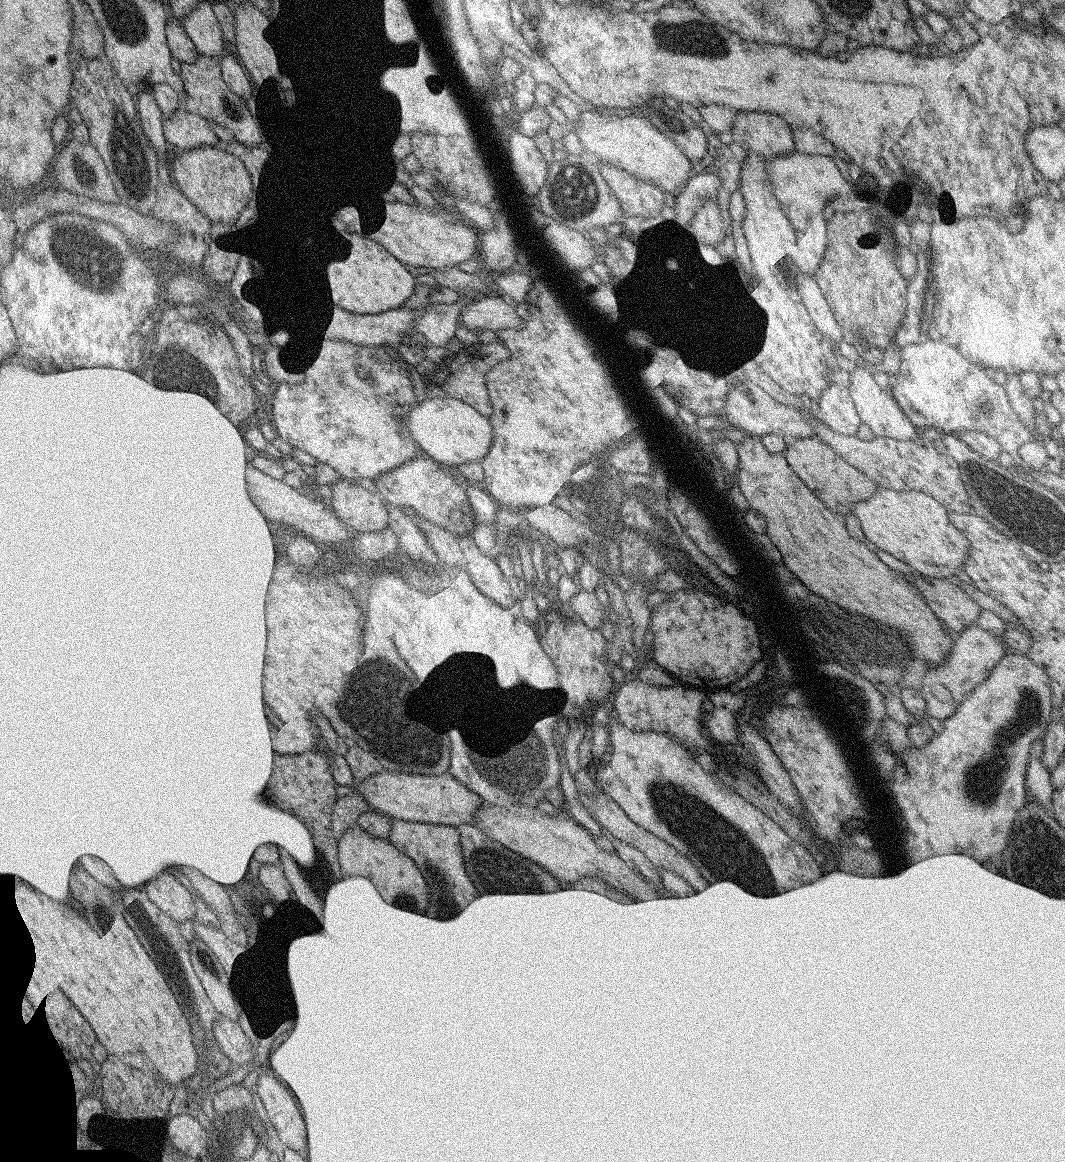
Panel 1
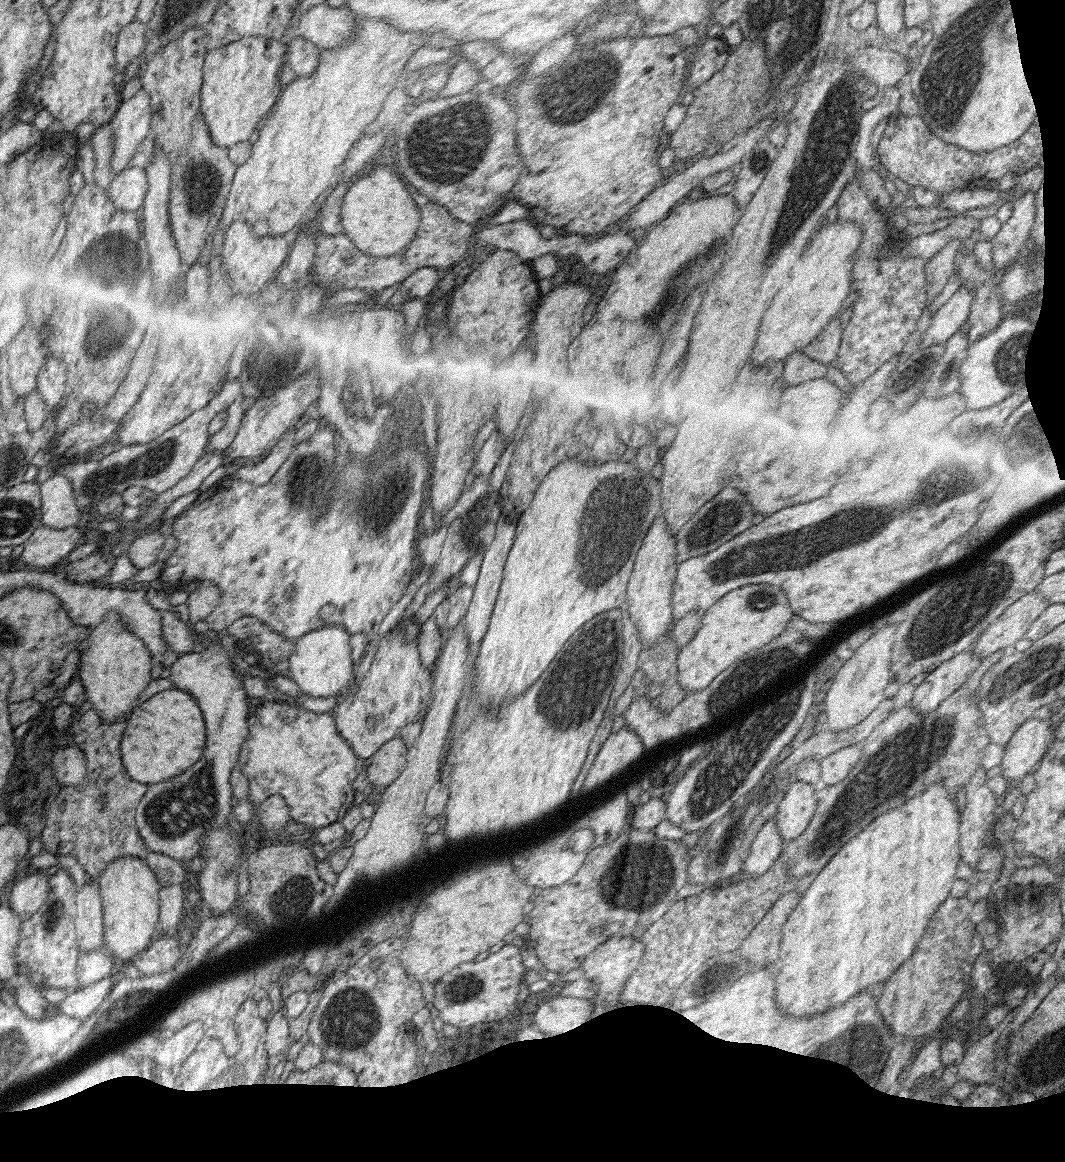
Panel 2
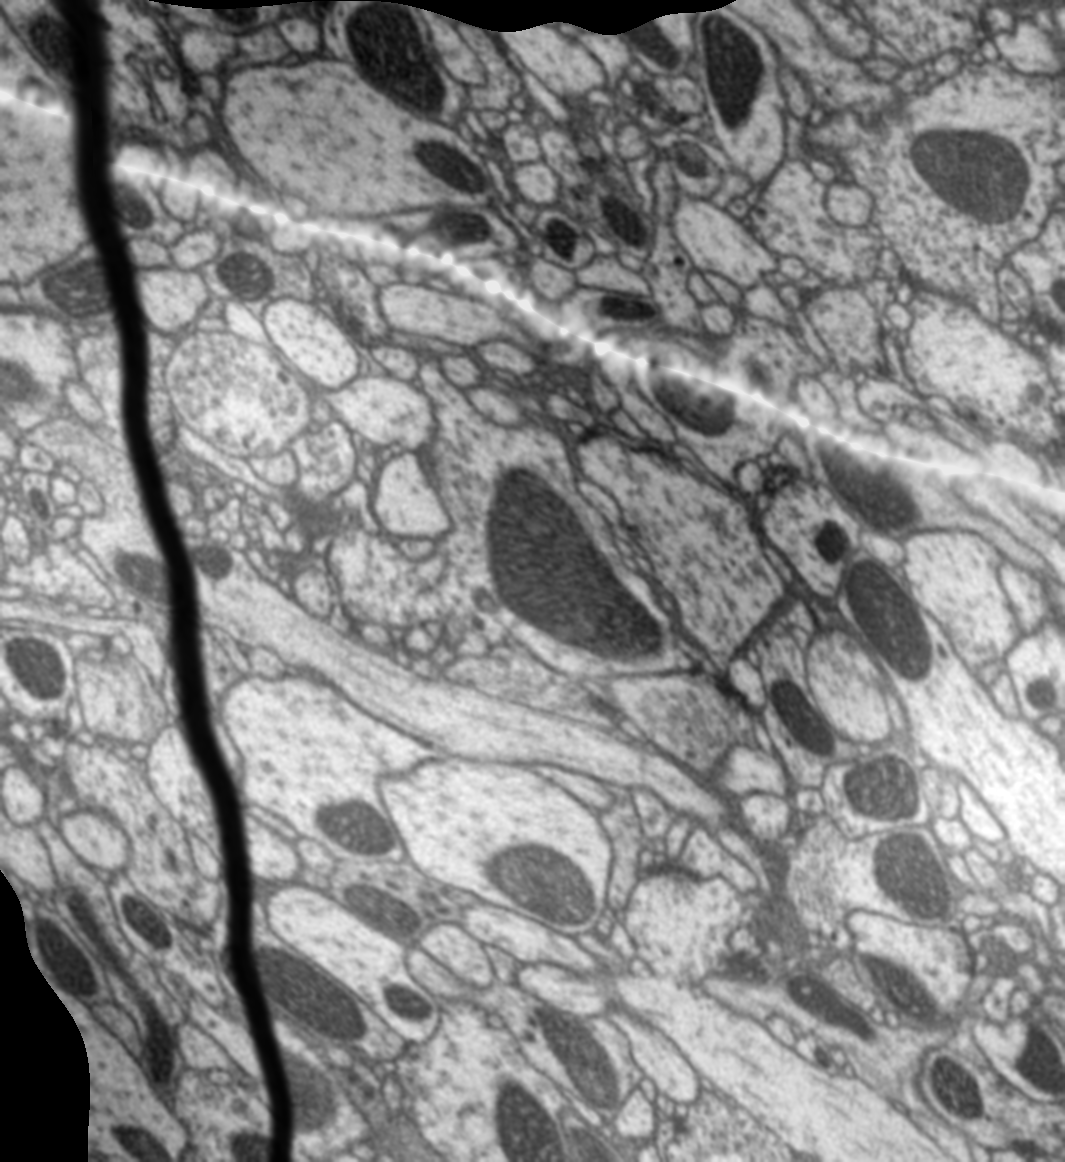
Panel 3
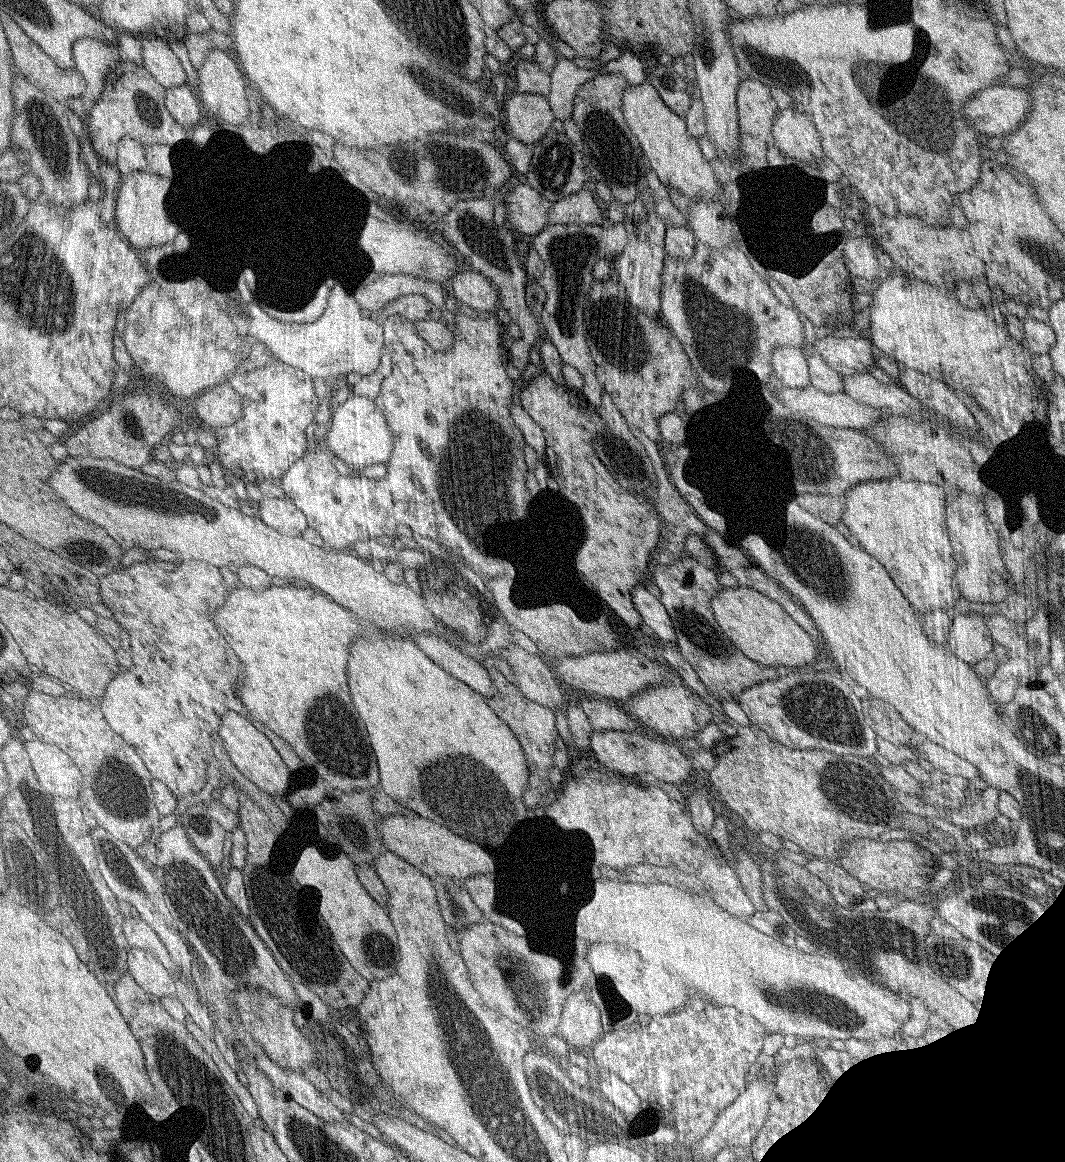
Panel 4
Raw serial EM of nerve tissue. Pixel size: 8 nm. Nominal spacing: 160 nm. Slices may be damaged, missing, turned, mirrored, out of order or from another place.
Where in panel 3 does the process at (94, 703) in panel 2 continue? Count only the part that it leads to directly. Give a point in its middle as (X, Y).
(416, 310)

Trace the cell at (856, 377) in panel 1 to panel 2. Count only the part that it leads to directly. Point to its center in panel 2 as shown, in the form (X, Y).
(132, 118)

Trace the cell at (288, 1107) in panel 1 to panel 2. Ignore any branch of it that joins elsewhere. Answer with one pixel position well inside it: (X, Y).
(1004, 630)

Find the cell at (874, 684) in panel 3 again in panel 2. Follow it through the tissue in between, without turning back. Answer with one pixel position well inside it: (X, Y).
(378, 214)

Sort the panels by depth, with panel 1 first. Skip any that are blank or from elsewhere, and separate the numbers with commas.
1, 2, 4, 3

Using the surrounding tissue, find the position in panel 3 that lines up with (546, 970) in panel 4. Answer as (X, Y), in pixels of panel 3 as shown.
(595, 1049)

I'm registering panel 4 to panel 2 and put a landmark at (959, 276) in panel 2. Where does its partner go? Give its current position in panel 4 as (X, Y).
(686, 1134)

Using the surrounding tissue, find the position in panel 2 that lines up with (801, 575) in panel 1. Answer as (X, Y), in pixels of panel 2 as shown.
(310, 202)

